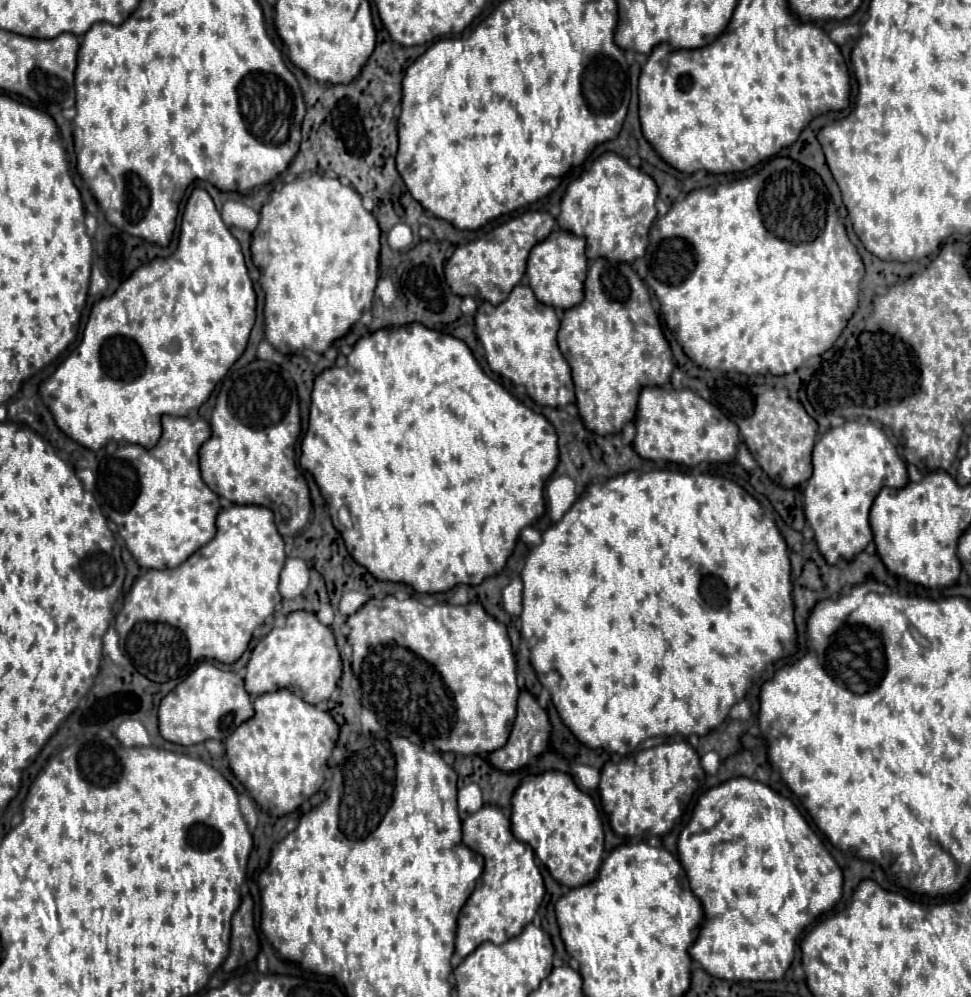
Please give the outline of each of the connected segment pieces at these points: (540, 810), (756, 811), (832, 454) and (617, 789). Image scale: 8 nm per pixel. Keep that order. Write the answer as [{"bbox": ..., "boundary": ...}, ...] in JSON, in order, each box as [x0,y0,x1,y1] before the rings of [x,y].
[{"bbox":[510,769,604,887],"boundary":[[[550,769],[524,777],[512,795],[510,823],[516,839],[528,843],[562,885],[576,887],[576,883],[596,875],[596,867],[604,857],[602,821],[592,797],[578,789],[572,775]]]},{"bbox":[678,777,842,981],"boundary":[[[734,777],[728,779],[724,783],[720,783],[718,787],[708,789],[706,793],[702,793],[694,805],[692,817],[686,823],[686,827],[680,831],[678,837],[678,859],[680,865],[684,867],[688,881],[690,881],[690,889],[692,893],[698,897],[702,909],[704,909],[704,921],[700,927],[700,933],[696,937],[696,941],[692,943],[692,947],[688,949],[690,957],[694,961],[698,961],[712,977],[718,979],[728,979],[728,981],[778,981],[784,977],[786,969],[790,967],[792,959],[794,959],[794,949],[796,949],[796,939],[798,935],[822,913],[830,911],[842,897],[842,871],[838,867],[838,863],[832,859],[832,855],[826,851],[826,847],[822,845],[822,841],[816,837],[816,833],[810,829],[810,825],[806,823],[806,819],[800,815],[800,811],[794,807],[792,801],[788,801],[786,797],[778,795],[774,789],[770,789],[768,785],[760,783],[760,781],[752,781],[748,777]]]},{"bbox":[804,421,908,565],"boundary":[[[848,421],[840,427],[832,427],[828,433],[824,433],[816,441],[814,451],[812,451],[812,477],[806,481],[806,487],[804,487],[804,513],[806,513],[808,525],[814,531],[816,545],[830,565],[838,563],[840,559],[850,561],[856,553],[864,551],[864,547],[872,541],[868,511],[874,503],[876,493],[884,485],[886,487],[904,487],[904,483],[908,483],[906,463],[898,457],[894,443],[874,423]]]},{"bbox":[598,739,704,839],"boundary":[[[676,739],[638,751],[620,763],[608,761],[602,767],[598,791],[612,829],[622,837],[644,839],[646,835],[666,835],[672,829],[676,817],[682,817],[682,807],[690,803],[698,779],[704,779],[698,753],[684,739]]]}]

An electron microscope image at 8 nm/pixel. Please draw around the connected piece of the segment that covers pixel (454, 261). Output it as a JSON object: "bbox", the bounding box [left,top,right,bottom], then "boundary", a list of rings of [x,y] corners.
{"bbox":[446,211,554,305],"boundary":[[[526,211],[510,221],[488,231],[484,237],[470,241],[466,245],[456,245],[452,257],[446,261],[446,283],[460,297],[476,297],[490,301],[492,305],[502,303],[512,287],[522,281],[526,271],[526,259],[530,249],[546,239],[554,229],[554,219],[546,211]]]}

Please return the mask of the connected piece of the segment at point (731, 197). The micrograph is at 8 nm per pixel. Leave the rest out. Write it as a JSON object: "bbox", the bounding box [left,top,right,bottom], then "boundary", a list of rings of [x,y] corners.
{"bbox":[646,157,864,375],"boundary":[[[774,157],[766,161],[766,165],[748,175],[734,179],[726,185],[718,187],[702,187],[690,191],[684,199],[674,201],[670,211],[664,217],[658,217],[648,235],[648,247],[646,247],[646,283],[654,291],[660,303],[662,317],[668,325],[668,329],[674,333],[678,345],[684,349],[684,353],[704,369],[722,369],[722,371],[738,371],[746,375],[786,375],[796,371],[806,359],[822,355],[826,349],[834,345],[834,341],[840,337],[842,329],[846,327],[848,319],[852,317],[856,305],[858,305],[858,293],[860,293],[860,281],[864,277],[864,265],[856,251],[856,247],[850,243],[844,223],[838,217],[836,205],[822,181],[822,177],[800,165],[798,161],[790,157]]]}

